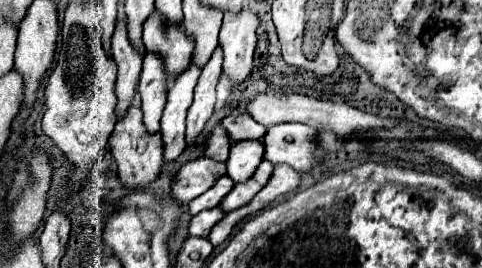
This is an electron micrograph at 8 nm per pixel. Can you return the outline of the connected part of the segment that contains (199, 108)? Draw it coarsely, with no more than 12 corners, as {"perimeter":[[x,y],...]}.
{"perimeter":[[222,53],[202,69],[186,119],[186,145],[194,145],[214,113]]}

